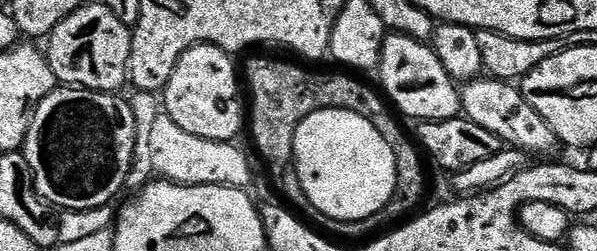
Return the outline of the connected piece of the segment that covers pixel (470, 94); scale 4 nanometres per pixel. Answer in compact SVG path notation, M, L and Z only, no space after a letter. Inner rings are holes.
M481 77L465 82L462 87L462 111L463 114L482 128L494 133L504 145L509 148L522 151L529 157L548 157L555 147L558 147L558 140L554 129L546 125L542 113L526 101L519 86L511 83L503 83L500 79Z

